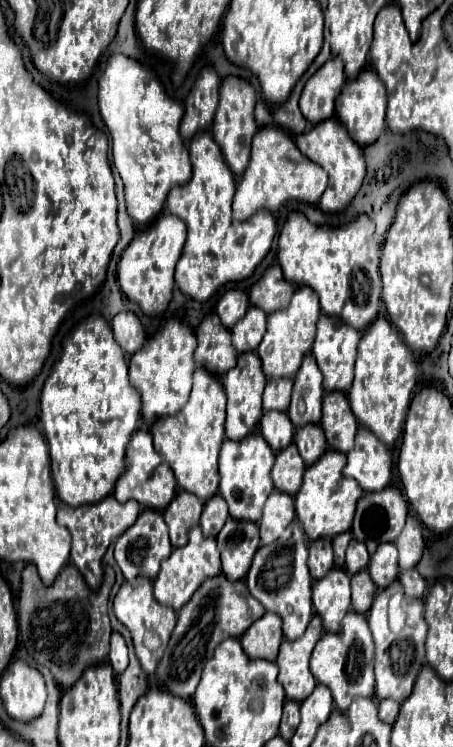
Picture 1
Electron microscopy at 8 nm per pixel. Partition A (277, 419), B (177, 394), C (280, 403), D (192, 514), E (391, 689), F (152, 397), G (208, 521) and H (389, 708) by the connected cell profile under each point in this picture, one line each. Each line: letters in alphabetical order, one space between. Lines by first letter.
A
B F
C
D
E
G
H

